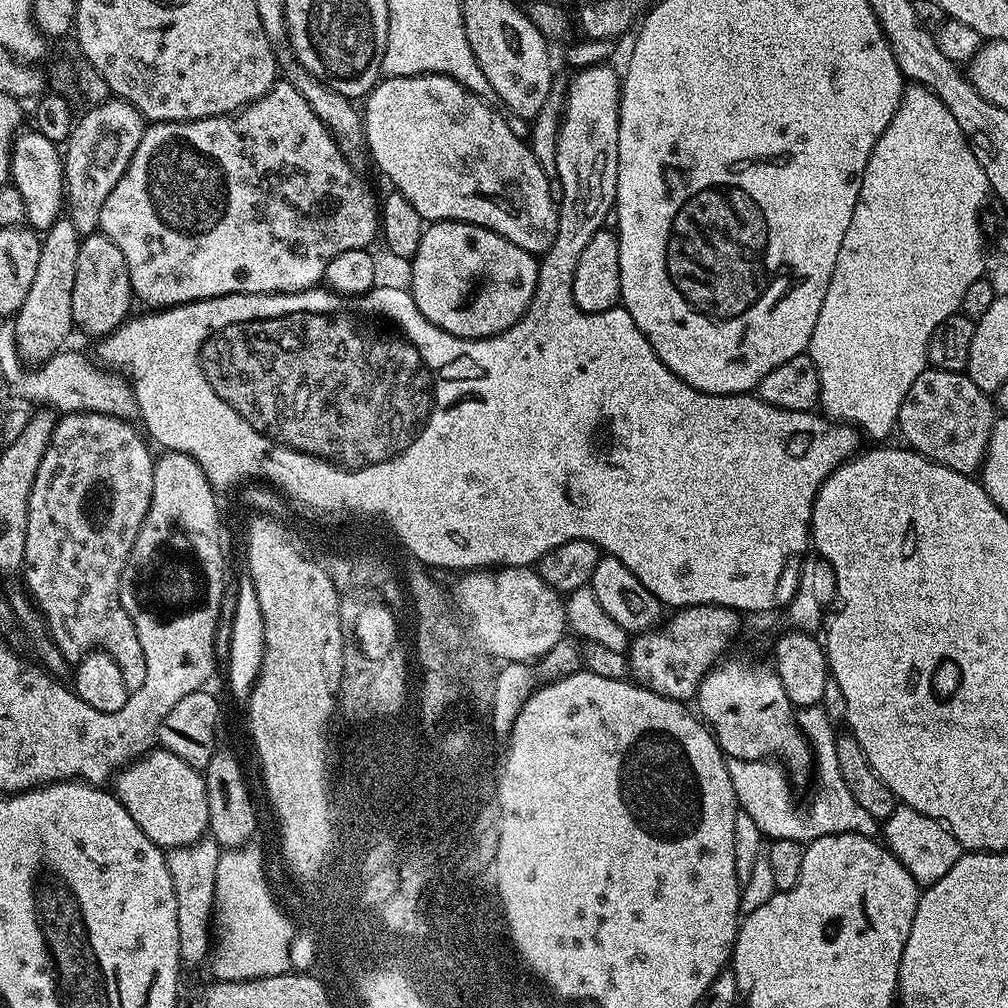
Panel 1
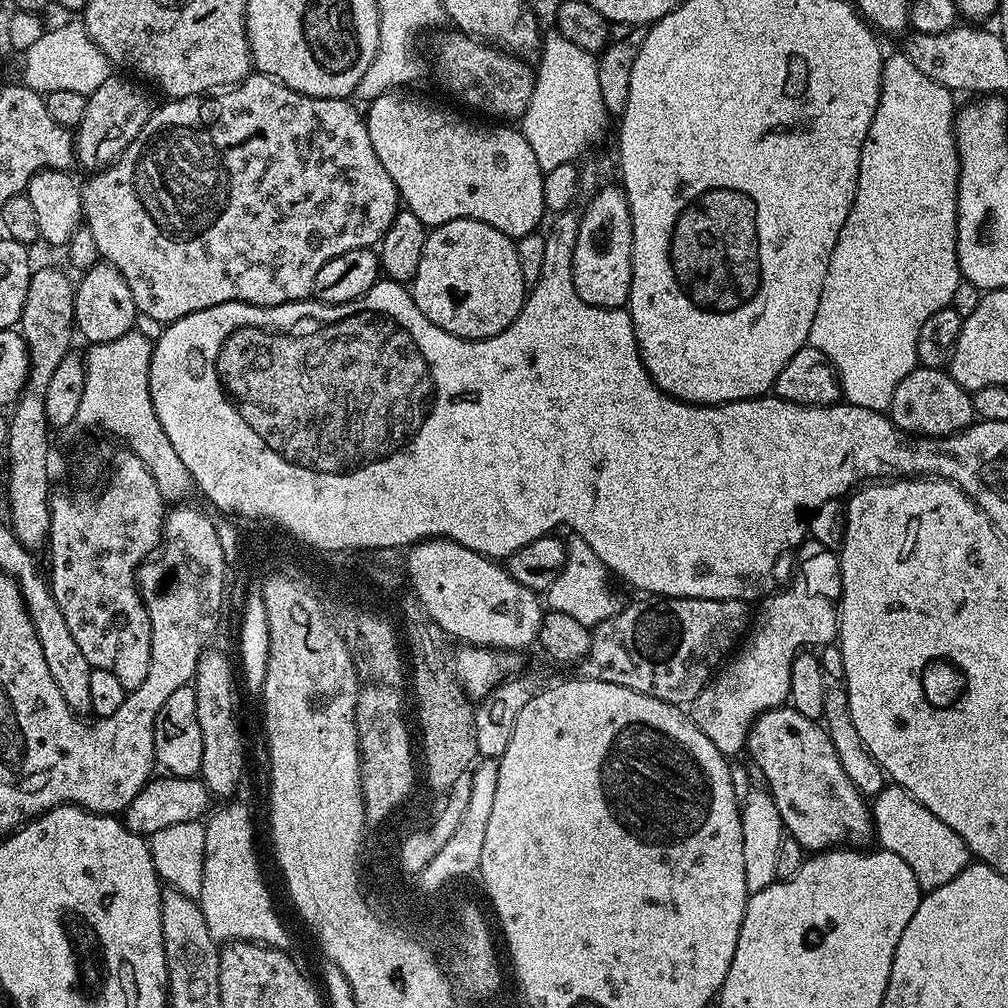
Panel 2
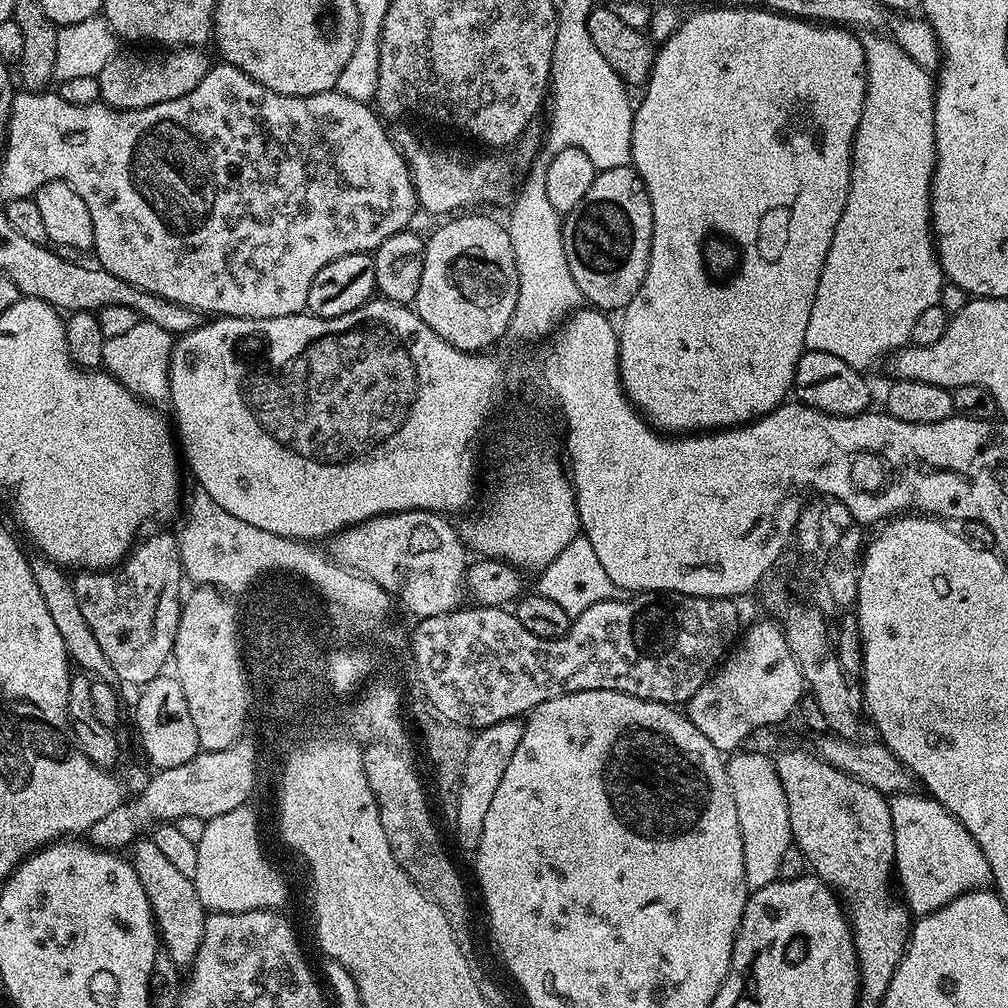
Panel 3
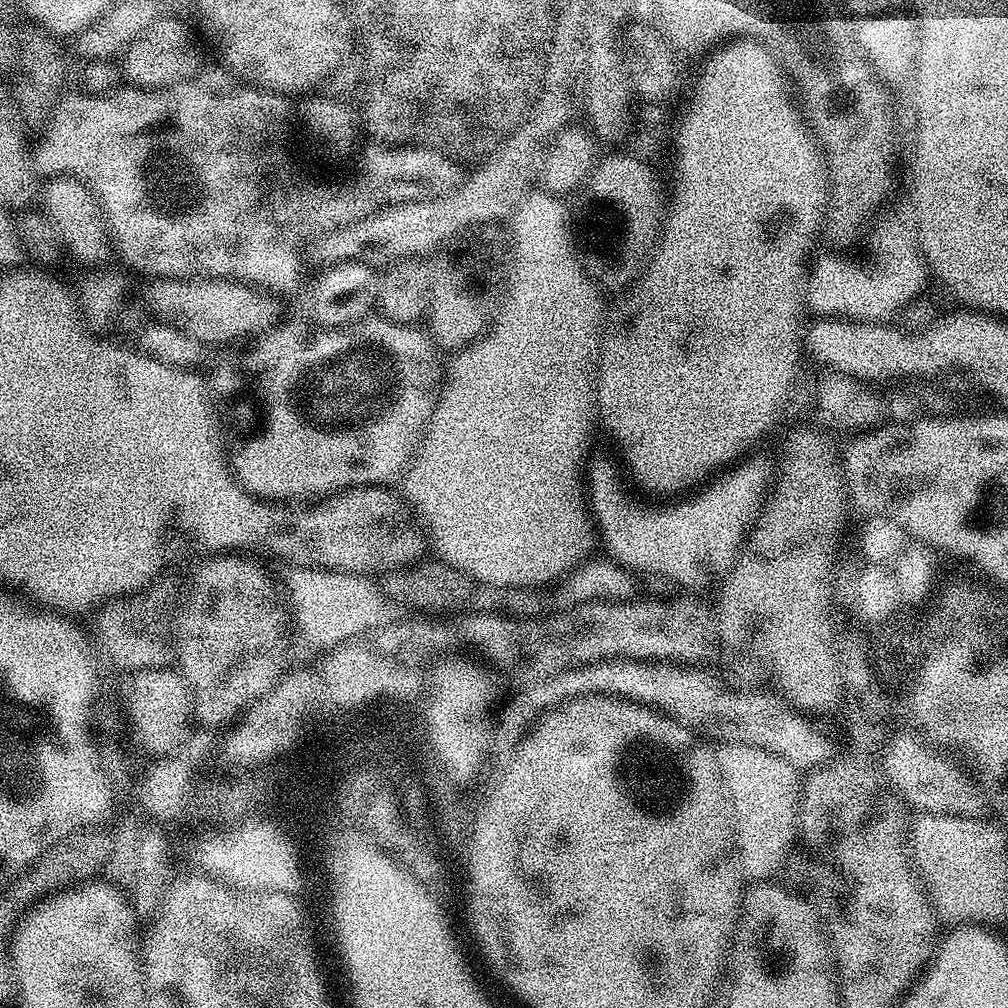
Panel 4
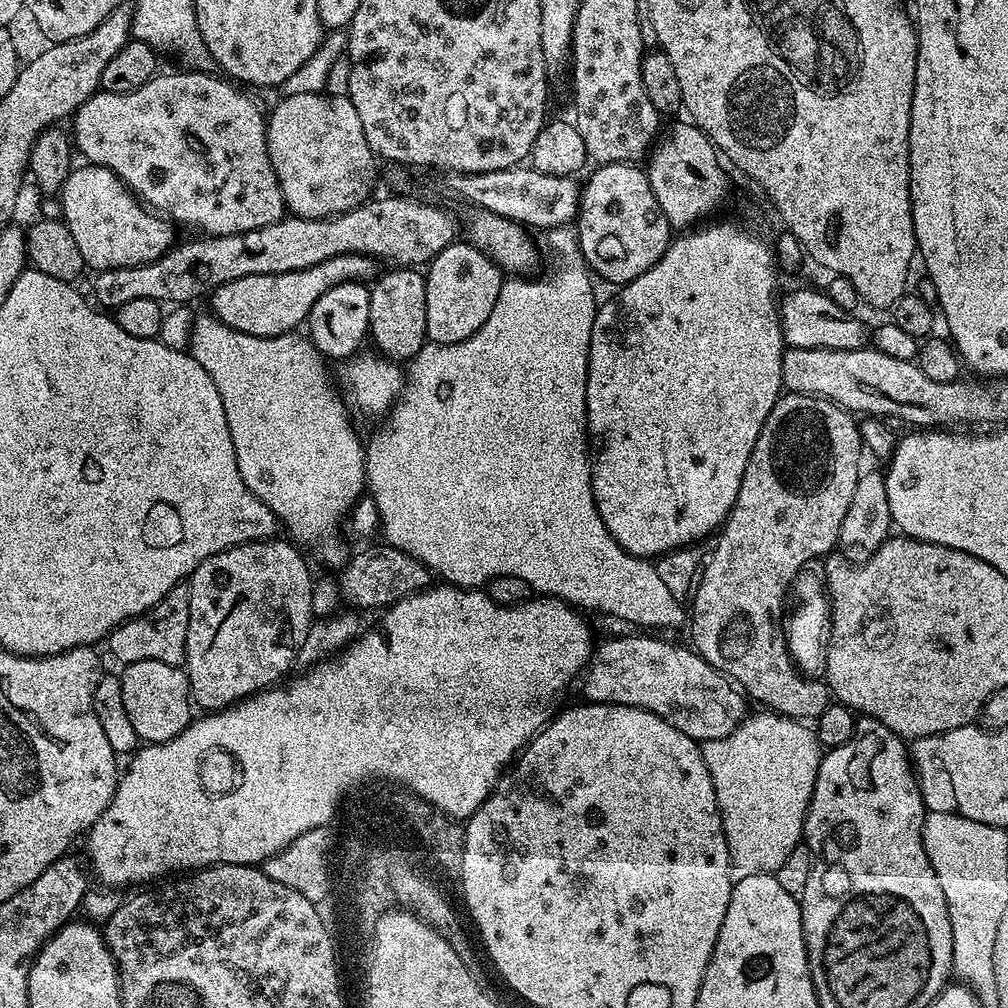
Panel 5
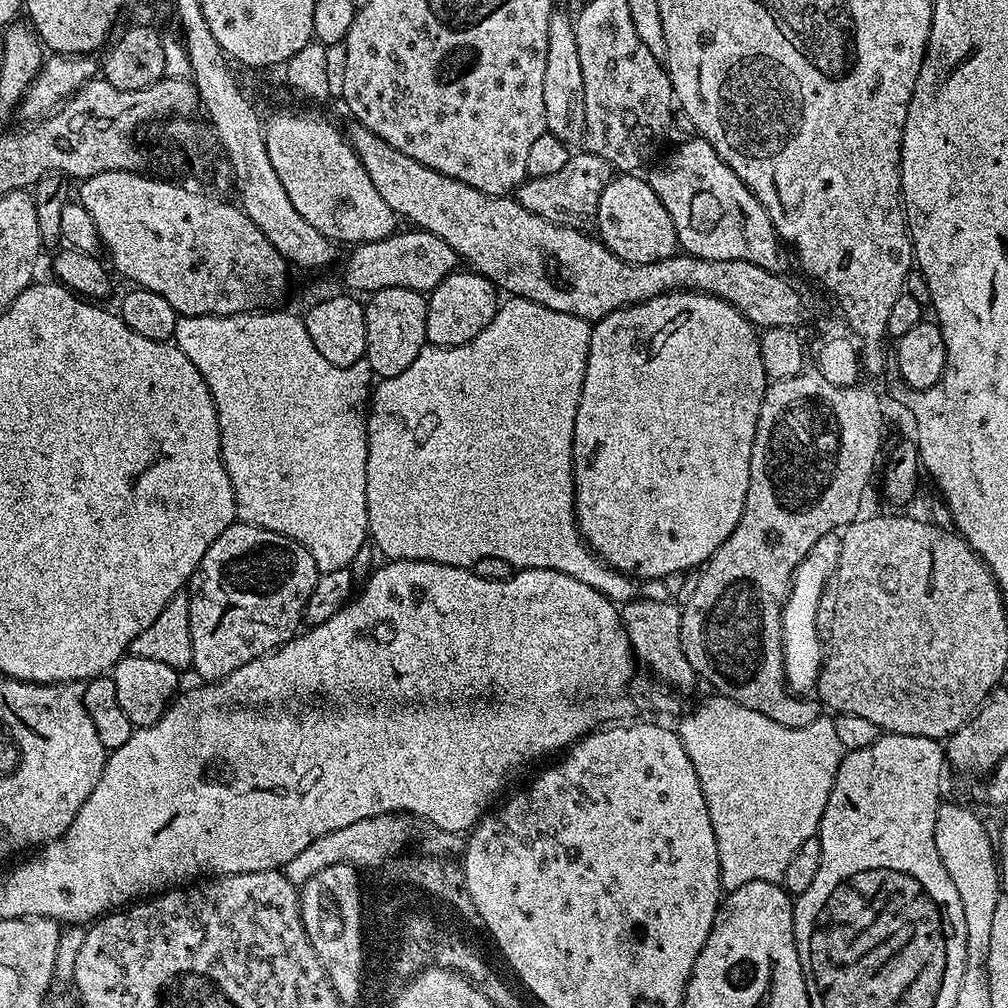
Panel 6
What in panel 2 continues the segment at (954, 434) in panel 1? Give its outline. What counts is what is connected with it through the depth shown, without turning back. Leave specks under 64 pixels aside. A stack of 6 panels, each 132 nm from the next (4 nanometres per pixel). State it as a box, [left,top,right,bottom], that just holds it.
[888,366,975,438]

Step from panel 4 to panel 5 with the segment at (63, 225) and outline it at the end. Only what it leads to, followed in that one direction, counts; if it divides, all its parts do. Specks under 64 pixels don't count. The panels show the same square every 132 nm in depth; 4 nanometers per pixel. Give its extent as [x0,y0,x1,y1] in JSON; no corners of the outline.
[58,162,173,273]

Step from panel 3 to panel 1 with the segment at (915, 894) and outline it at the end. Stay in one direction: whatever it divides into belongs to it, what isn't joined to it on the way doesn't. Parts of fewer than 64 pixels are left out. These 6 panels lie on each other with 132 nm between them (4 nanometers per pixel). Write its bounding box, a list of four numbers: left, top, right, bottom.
[882,806,962,886]

